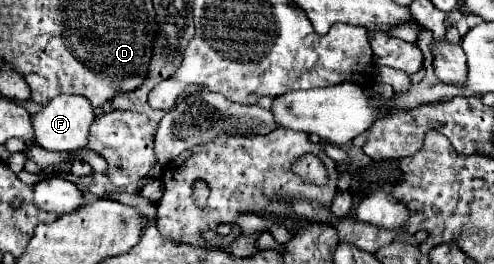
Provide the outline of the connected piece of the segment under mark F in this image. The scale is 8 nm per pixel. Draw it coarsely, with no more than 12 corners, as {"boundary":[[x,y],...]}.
{"boundary":[[53,98],[31,118],[35,144],[73,152],[89,144],[95,108]]}

